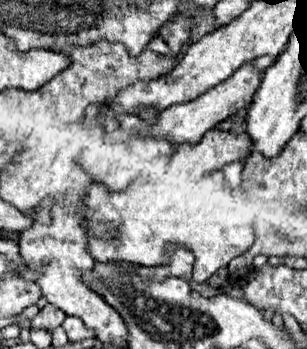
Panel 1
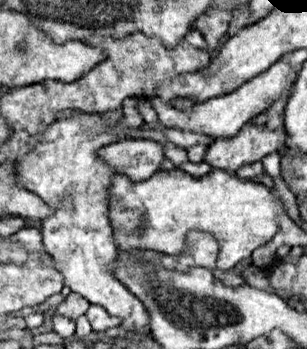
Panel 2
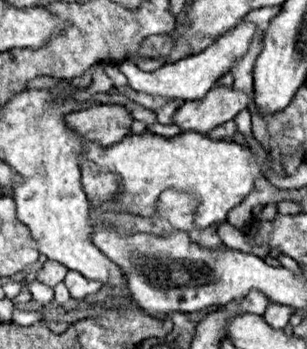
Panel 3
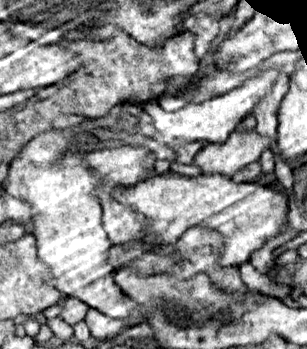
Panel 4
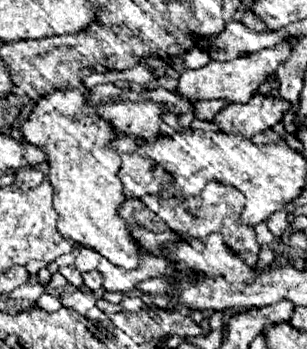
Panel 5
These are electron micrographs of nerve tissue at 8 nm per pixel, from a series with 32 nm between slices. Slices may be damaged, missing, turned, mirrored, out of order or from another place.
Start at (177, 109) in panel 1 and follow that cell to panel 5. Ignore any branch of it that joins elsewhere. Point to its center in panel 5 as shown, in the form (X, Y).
(235, 81)

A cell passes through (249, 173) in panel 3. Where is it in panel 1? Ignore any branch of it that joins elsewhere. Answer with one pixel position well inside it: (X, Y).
(149, 223)

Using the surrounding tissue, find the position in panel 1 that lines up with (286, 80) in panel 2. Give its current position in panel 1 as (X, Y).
(249, 87)

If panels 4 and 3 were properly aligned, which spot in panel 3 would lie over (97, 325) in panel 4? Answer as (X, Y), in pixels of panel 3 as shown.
(76, 286)

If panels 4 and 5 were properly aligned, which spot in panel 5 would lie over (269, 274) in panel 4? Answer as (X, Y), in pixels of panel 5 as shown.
(284, 236)

